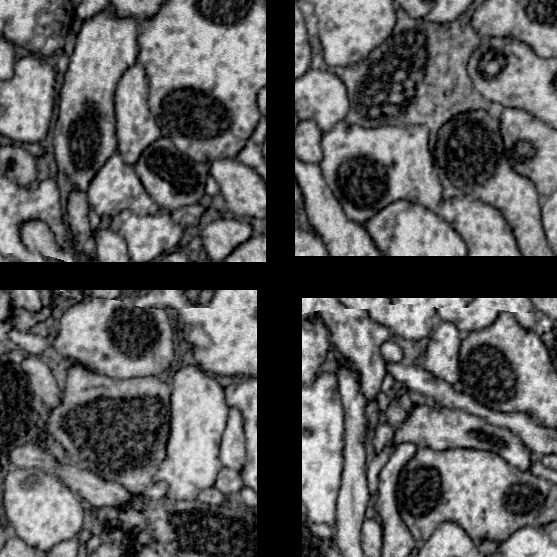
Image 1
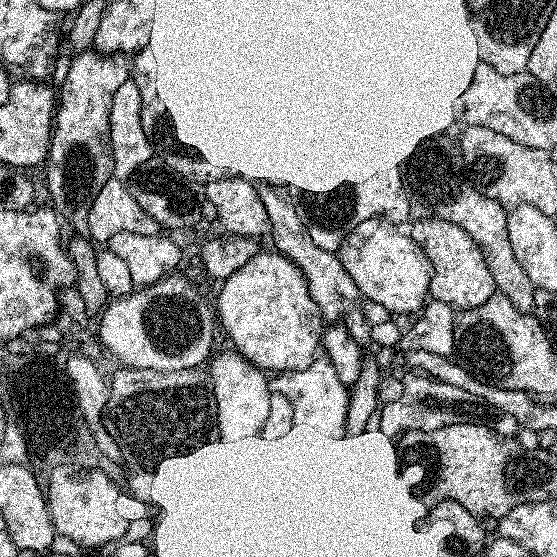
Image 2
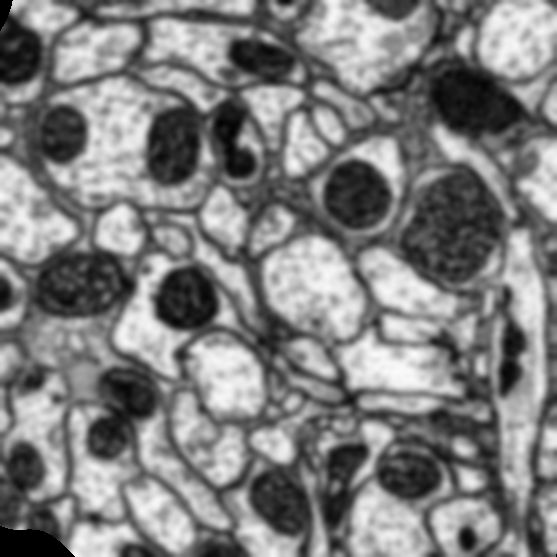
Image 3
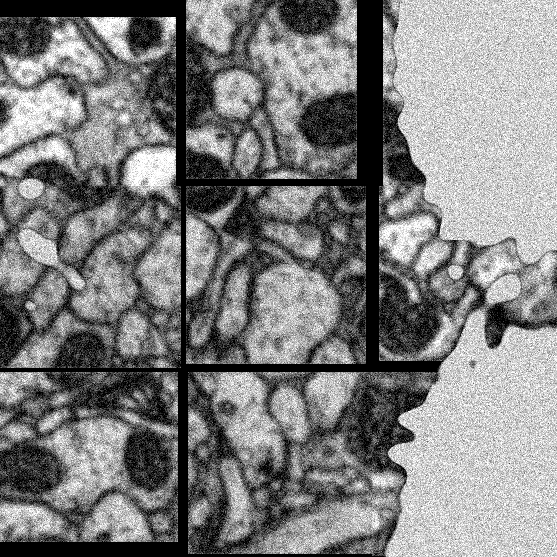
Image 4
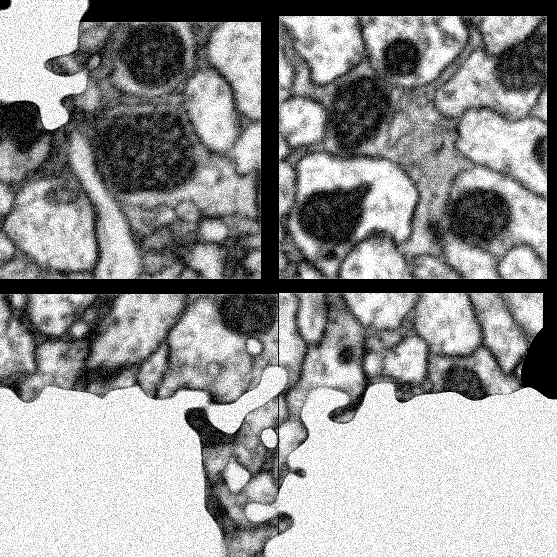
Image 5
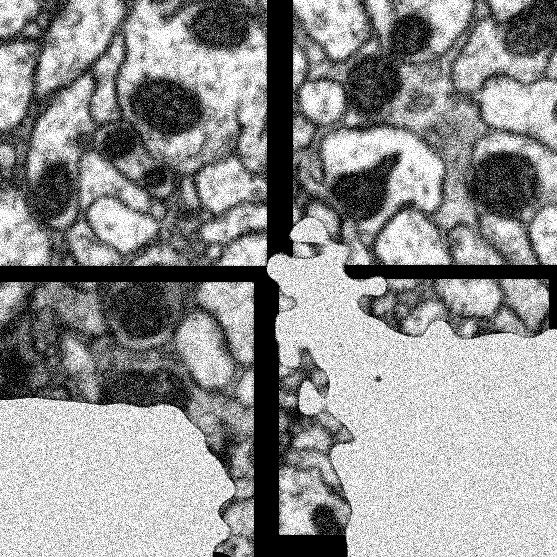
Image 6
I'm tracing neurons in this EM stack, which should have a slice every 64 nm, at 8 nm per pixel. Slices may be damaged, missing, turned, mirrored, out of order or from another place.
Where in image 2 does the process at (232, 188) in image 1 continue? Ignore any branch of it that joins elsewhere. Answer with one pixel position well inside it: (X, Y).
(240, 213)

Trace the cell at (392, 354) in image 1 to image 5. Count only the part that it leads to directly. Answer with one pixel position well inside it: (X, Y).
(372, 363)

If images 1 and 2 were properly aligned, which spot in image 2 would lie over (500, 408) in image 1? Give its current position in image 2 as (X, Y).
(495, 383)

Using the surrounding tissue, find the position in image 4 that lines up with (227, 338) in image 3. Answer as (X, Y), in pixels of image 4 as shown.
(215, 250)

